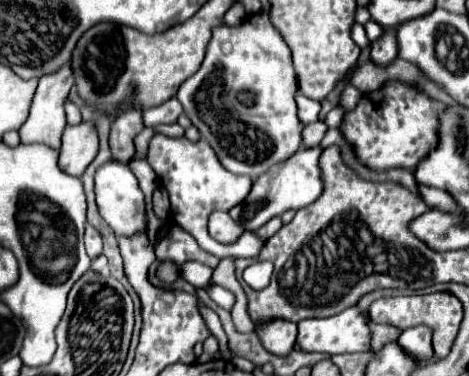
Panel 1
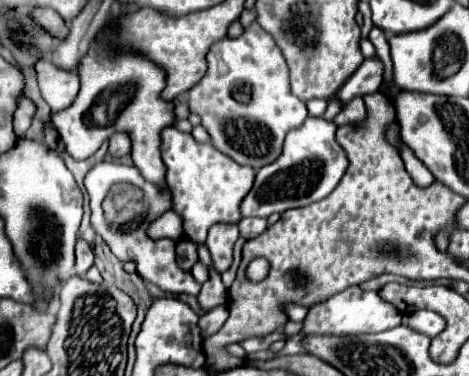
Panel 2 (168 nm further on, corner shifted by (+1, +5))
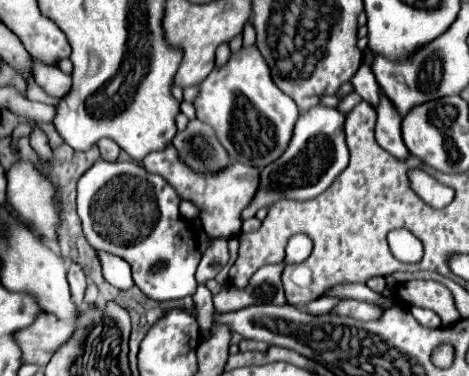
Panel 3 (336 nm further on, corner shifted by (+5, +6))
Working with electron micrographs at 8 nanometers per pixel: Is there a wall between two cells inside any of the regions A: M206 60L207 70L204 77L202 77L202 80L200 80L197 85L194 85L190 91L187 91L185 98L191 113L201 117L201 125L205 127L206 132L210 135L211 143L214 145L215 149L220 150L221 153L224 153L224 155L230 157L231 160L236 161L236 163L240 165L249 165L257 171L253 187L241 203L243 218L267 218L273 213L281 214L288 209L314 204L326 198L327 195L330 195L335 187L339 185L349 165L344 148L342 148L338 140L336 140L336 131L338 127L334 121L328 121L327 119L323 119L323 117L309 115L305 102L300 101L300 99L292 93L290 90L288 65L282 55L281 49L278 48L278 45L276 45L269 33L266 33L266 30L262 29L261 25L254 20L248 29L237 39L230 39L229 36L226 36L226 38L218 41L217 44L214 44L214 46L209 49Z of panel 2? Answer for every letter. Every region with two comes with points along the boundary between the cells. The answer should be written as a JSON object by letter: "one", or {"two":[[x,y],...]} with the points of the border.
{"A":{"two":[[308,114],[299,125],[285,136],[281,153],[273,161],[265,164],[257,171]]}}

